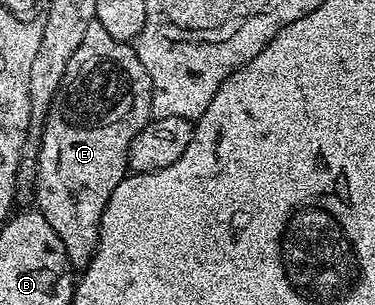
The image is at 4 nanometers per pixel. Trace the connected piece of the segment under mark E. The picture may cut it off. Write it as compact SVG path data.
M97 23L88 26L88 30L84 33L84 39L80 41L80 46L76 46L76 54L72 54L72 58L64 70L62 85L54 95L54 105L50 108L49 115L46 116L46 123L42 125L42 145L38 148L38 182L36 185L37 211L42 212L48 226L52 226L52 230L56 230L56 238L60 238L60 242L64 242L66 257L70 260L70 267L75 270L84 270L94 256L98 245L98 231L100 230L100 218L104 214L104 206L108 206L108 198L112 198L112 190L116 190L116 186L120 186L122 179L128 175L128 150L132 146L132 138L136 138L136 134L140 134L140 130L144 130L144 126L152 119L153 93L154 87L148 78L148 70L144 70L144 62L140 62L137 51L127 41L112 38L112 34L108 34L108 30L104 30L104 26Z

